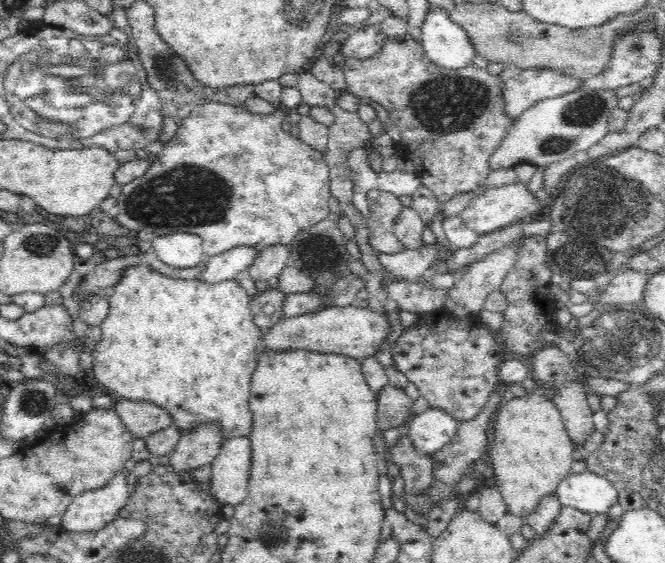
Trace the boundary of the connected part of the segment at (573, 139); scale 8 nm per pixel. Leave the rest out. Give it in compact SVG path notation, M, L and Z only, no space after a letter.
M578 88L564 96L533 104L512 123L512 128L503 136L501 145L490 155L488 168L494 172L502 168L514 168L518 164L545 167L590 148L609 132L607 126L610 112L618 106L618 99L612 91Z

